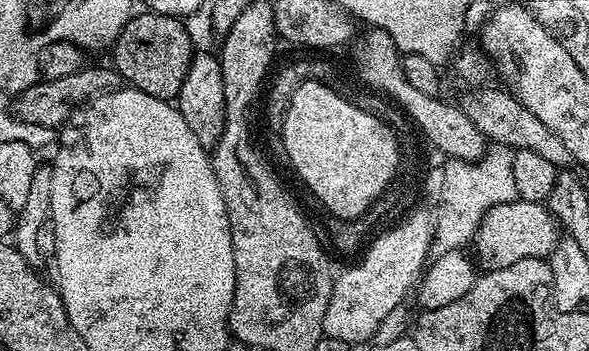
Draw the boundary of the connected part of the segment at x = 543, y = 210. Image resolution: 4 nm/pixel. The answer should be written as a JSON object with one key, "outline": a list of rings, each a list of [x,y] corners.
{"outline":[[[517,198],[508,204],[496,205],[489,209],[476,226],[476,233],[470,240],[470,248],[474,253],[475,263],[484,272],[493,272],[502,270],[502,266],[512,266],[514,262],[527,256],[551,257],[552,249],[556,247],[556,242],[561,236],[561,229],[544,204],[535,204]]]}

